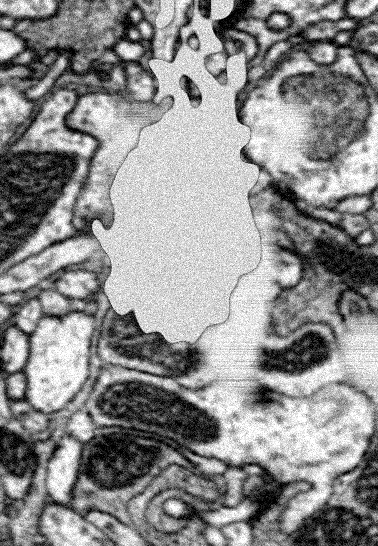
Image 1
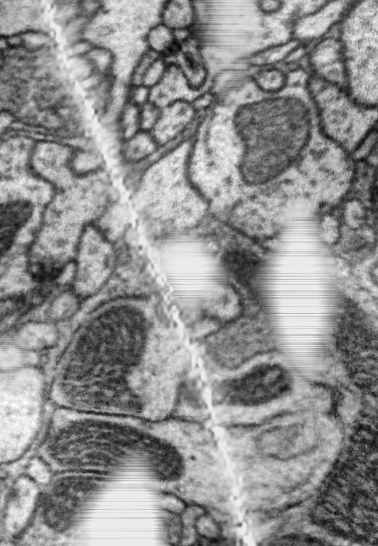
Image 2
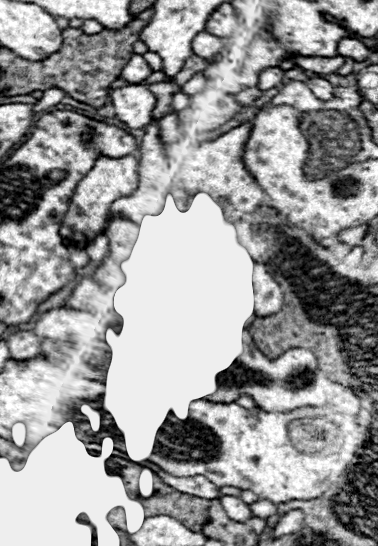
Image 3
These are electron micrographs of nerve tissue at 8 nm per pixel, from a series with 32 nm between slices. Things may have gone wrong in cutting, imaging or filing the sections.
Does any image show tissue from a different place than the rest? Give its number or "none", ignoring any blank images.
none

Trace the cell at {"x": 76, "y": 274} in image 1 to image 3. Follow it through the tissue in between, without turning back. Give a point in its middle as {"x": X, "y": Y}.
{"x": 59, "y": 324}

